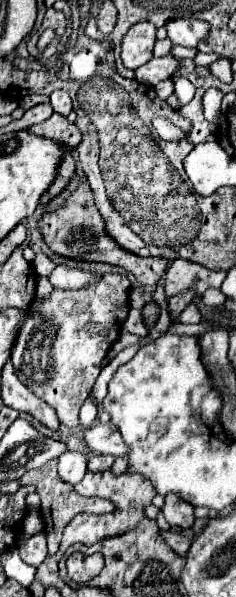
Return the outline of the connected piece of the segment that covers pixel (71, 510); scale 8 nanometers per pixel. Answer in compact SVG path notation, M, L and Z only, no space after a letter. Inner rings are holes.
M58 459L48 461L46 465L42 465L40 469L32 469L28 473L24 473L24 477L20 479L20 485L35 485L36 492L40 496L40 512L45 521L45 535L47 545L50 547L50 553L56 553L60 547L60 539L62 539L62 531L64 527L78 515L78 513L112 513L114 505L106 499L96 499L96 497L82 497L74 491L74 487L66 481L62 481L56 473L56 465Z

